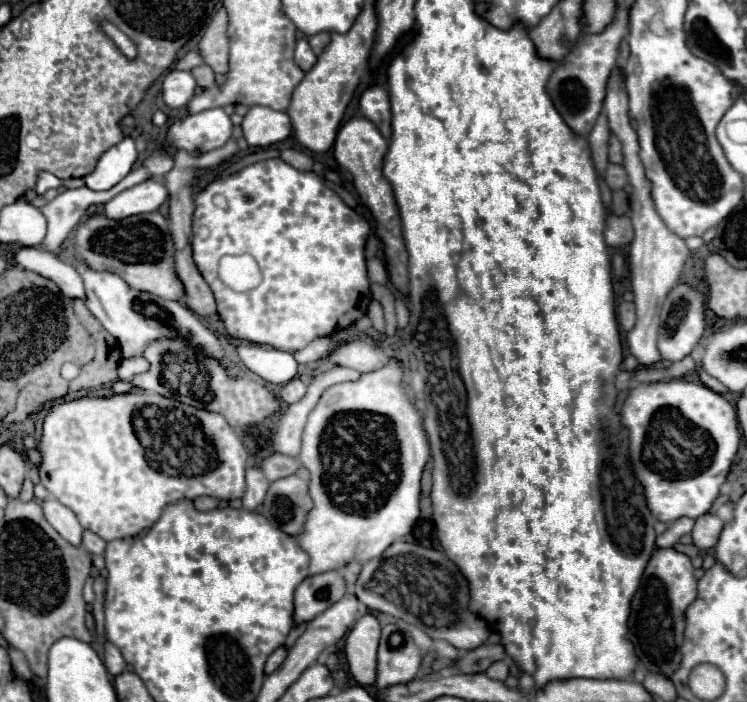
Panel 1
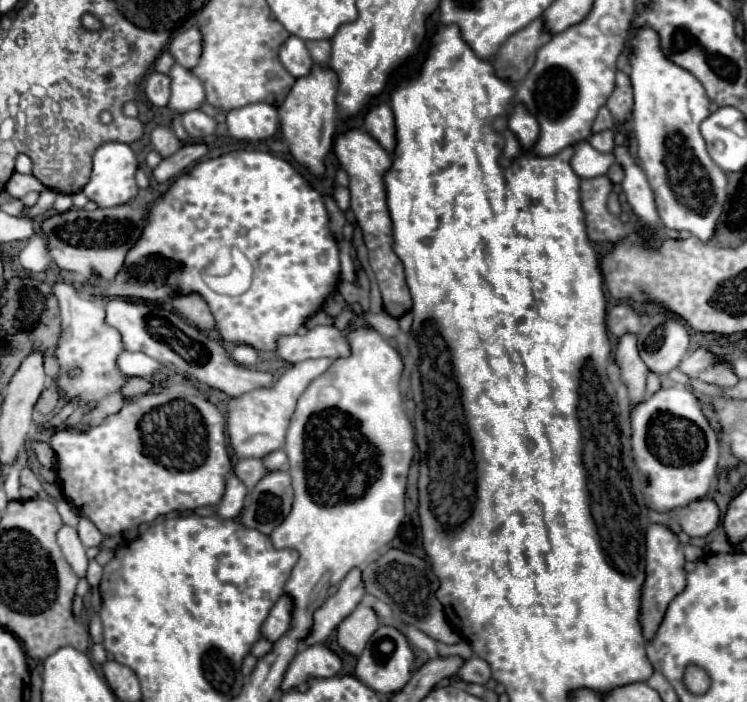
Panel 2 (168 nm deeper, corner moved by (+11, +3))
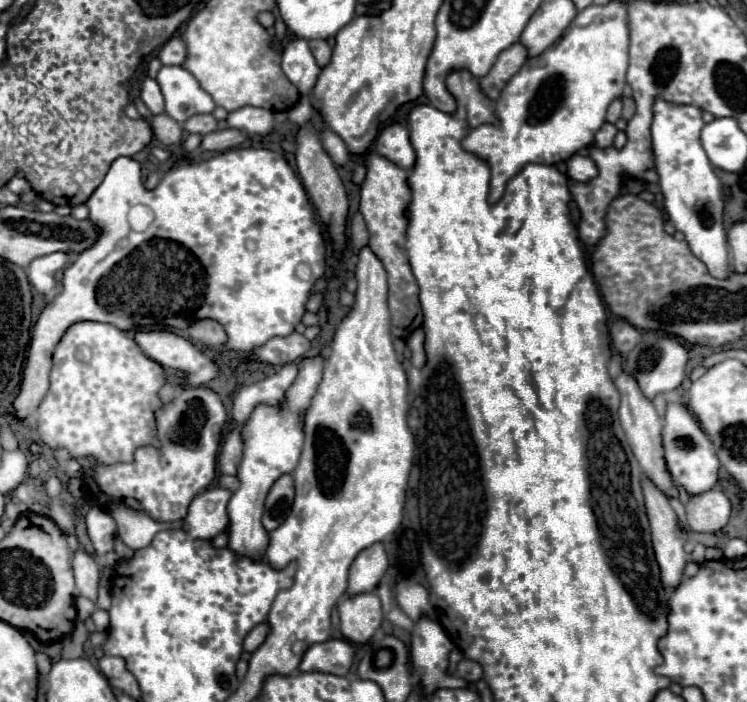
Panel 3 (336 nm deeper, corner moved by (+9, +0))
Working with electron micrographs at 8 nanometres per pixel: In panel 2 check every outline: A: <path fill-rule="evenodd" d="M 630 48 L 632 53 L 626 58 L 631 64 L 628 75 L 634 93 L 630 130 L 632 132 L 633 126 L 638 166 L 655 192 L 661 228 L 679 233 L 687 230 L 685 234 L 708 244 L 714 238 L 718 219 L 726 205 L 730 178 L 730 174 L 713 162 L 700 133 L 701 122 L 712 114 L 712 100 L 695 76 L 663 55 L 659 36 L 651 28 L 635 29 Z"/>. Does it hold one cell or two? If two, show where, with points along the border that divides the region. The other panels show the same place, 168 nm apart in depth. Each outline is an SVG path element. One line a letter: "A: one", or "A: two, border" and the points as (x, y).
A: one

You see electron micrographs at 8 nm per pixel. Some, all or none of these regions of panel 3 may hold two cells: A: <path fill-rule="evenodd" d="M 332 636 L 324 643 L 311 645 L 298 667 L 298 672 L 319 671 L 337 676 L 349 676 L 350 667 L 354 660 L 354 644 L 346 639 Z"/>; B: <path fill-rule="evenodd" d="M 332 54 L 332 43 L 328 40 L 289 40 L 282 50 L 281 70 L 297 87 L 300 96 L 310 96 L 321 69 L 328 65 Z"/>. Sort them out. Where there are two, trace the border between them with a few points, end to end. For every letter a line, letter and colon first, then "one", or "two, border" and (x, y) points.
A: one
B: two, border (308, 41), (310, 53), (314, 60), (322, 67)

